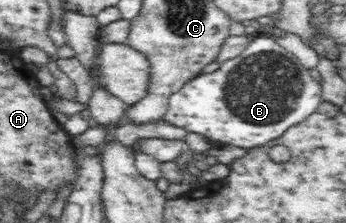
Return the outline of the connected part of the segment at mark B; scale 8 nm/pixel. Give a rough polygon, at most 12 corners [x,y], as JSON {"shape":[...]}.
{"shape":[[259,33],[169,97],[163,119],[267,148],[322,86]]}

